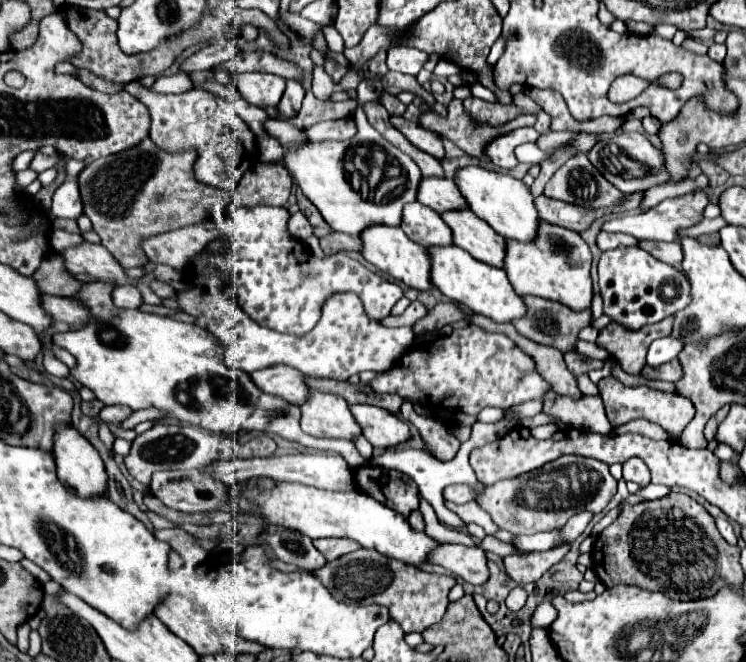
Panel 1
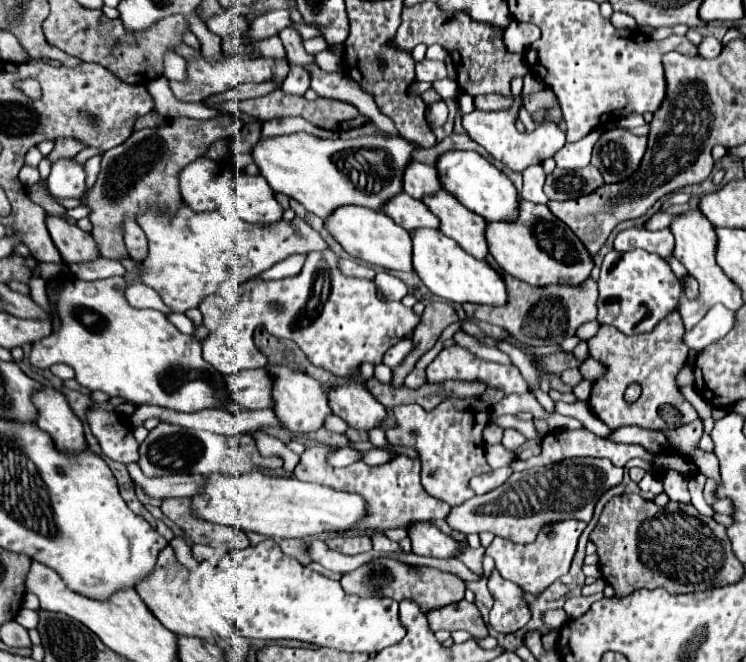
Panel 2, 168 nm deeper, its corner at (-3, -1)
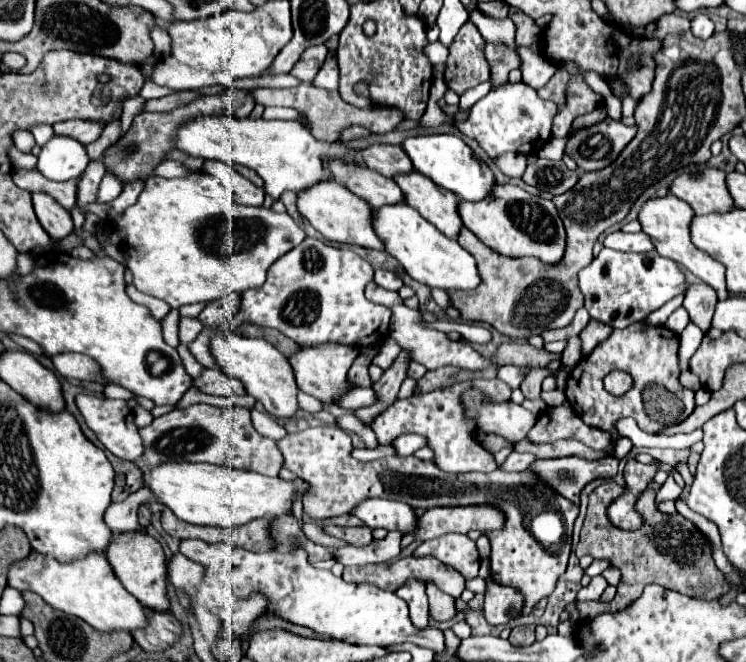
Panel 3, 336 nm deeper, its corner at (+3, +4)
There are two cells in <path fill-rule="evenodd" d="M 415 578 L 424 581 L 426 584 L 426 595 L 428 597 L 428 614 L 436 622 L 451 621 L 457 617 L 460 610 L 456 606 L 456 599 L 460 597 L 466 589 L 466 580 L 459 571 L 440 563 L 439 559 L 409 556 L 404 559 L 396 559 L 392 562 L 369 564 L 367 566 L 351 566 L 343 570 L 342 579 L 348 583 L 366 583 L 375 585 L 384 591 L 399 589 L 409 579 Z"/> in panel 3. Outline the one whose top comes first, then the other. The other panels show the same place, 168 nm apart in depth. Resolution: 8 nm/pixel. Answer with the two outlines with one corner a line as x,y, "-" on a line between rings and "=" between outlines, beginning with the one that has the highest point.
409,556
392,562
346,567
342,574
342,579
348,583
366,583
375,585
375,587
384,589
384,591
392,592
399,589
399,586
402,586
411,578
420,579
425,584
435,585
440,591
443,591
446,595
451,595
455,599
459,598
464,589
466,589
467,582
465,577
459,574
459,571
445,565
445,563
440,563
439,559
429,558
429,556
420,558
=
426,584
426,595
428,597
428,614
436,622
451,621
459,614
456,599
440,591
437,586

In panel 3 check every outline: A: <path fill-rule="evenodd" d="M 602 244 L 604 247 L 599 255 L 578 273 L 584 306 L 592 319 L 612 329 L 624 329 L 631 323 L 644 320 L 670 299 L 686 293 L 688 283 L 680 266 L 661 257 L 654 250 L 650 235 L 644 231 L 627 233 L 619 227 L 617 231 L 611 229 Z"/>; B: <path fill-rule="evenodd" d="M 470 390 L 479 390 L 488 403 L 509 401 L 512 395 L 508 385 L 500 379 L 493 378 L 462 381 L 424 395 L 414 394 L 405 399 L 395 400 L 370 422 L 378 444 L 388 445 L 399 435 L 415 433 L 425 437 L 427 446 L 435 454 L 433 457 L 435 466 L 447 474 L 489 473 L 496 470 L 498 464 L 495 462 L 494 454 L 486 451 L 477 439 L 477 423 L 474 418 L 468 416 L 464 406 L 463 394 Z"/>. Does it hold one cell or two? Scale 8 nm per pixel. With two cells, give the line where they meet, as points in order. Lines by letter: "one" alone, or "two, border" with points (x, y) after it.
A: two, border (604, 246), (621, 251), (645, 252), (653, 250)
B: one

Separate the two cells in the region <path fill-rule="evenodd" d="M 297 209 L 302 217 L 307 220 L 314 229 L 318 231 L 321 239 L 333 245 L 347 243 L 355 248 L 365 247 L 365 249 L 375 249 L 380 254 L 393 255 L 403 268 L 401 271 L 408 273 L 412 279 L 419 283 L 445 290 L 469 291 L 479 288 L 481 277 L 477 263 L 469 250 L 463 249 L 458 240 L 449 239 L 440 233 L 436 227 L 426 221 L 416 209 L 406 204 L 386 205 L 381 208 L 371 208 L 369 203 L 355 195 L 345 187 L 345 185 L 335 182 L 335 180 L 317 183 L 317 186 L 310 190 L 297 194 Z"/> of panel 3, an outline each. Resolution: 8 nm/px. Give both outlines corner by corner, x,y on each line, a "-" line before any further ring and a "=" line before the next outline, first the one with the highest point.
335,180
317,183
317,186
311,187
310,190
297,194
297,209
324,241
333,245
347,243
357,249
365,247
385,254
385,243
375,231
374,210
369,203
349,191
345,185
=
406,204
374,208
374,226
385,243
385,255
393,255
412,279
419,283
445,290
469,291
479,288
481,277
477,263
469,250
463,249
458,240
449,239
426,221
416,209

